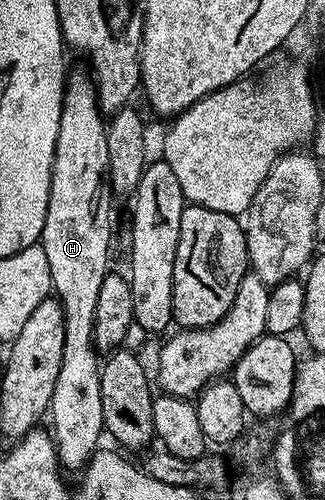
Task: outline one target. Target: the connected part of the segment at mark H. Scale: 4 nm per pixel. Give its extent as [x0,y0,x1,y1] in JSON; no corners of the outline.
[39,71,113,469]

